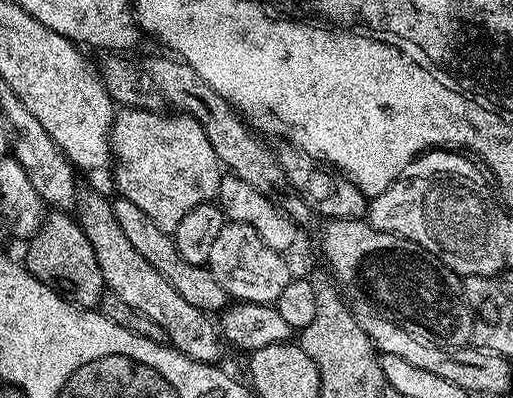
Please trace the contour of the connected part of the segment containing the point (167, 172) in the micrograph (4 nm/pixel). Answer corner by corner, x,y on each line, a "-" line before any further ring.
128,107
122,108
120,112
113,118
113,128
109,131
109,147
111,150
112,160
117,161
117,193
122,197
131,199
131,203
135,203
135,207
139,207
139,211
147,211
149,218
157,224
164,233
174,234
177,232
180,221
183,215
187,215
187,211
193,211
195,207
200,205
210,204
220,194
221,179
223,176
223,166
221,160
215,155
215,147
211,147
211,143
207,139
207,135
203,131
203,127
194,117
190,117
187,113
180,111
169,111
169,114
164,117
164,112
154,111
151,109
131,109

